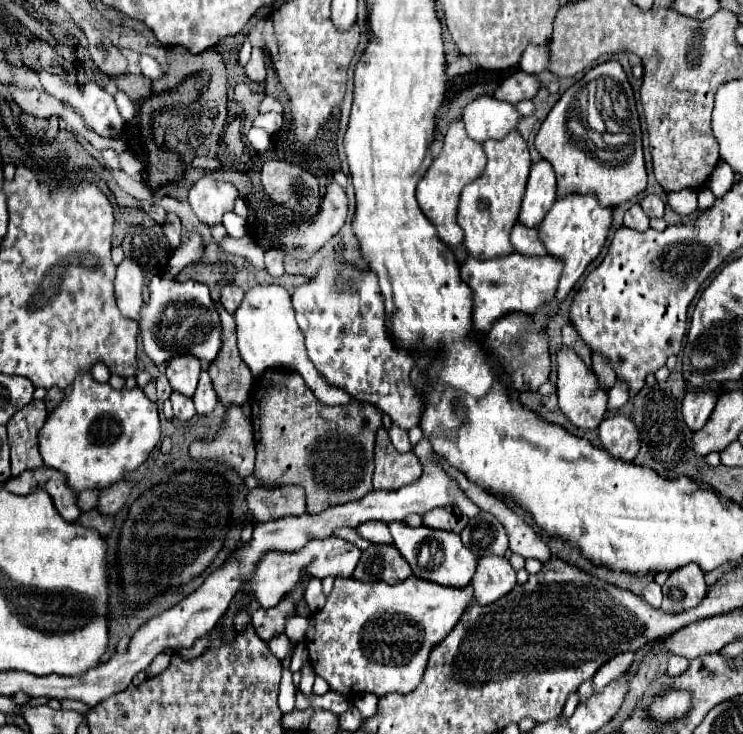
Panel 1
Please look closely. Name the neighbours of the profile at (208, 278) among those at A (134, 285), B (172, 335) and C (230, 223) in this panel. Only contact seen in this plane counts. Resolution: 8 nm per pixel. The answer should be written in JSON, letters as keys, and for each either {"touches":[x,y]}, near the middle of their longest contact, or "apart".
{"A":"apart","B":{"touches":[206,286]},"C":"apart"}

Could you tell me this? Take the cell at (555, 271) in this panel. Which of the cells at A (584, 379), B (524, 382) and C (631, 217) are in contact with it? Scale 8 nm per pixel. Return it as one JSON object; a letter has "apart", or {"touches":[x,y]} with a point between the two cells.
{"A":"apart","B":{"touches":[505,314]},"C":"apart"}

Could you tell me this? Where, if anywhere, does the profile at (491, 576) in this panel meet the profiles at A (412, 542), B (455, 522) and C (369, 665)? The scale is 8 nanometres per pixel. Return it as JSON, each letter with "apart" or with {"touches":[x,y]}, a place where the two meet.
{"A":{"touches":[474,571]},"B":"apart","C":{"touches":[473,590]}}

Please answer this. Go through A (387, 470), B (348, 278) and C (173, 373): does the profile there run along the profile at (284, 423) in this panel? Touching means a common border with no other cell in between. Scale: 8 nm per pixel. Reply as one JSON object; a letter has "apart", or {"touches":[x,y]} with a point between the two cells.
{"A":{"touches":[373,457]},"B":{"touches":[370,404]},"C":"apart"}

